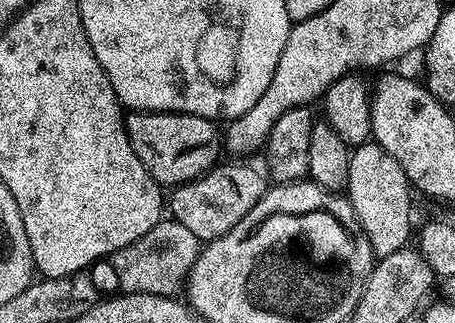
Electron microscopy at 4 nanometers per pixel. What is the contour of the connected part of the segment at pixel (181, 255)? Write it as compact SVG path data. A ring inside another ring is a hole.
M163 219L147 235L135 239L127 247L111 255L113 273L117 276L118 290L121 293L150 293L160 297L173 297L182 292L183 282L199 252L199 242L183 223Z

